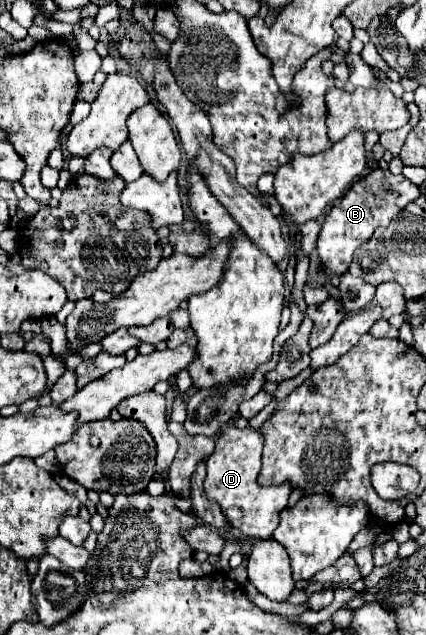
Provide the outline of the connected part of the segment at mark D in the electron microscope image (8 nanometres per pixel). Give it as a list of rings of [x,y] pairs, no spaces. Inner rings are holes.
[[[235,425],[225,427],[215,441],[215,451],[207,459],[207,477],[205,491],[207,497],[215,499],[227,521],[243,531],[249,537],[269,539],[279,525],[279,513],[287,507],[291,487],[287,483],[279,487],[259,485],[257,477],[261,471],[261,451],[263,451],[263,433],[261,429],[239,429]]]

